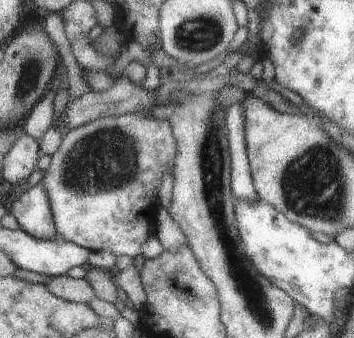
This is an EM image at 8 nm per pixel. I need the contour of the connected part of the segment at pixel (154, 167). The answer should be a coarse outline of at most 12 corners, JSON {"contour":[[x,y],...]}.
{"contour":[[99,117],[43,171],[56,233],[141,253],[174,171],[168,119]]}

